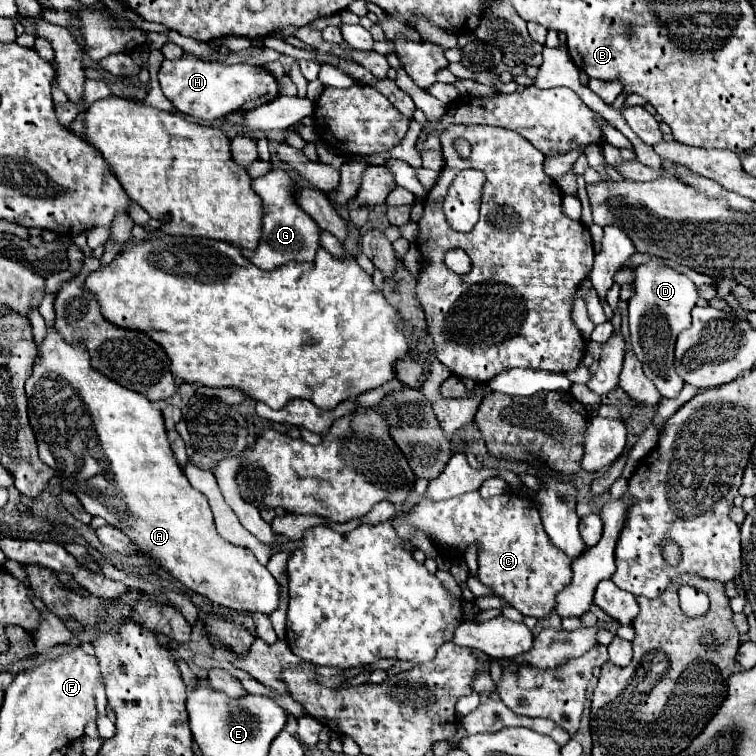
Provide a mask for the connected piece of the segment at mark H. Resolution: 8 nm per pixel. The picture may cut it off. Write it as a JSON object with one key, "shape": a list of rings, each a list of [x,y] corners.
{"shape":[[[182,56],[176,60],[164,60],[158,78],[164,96],[174,104],[174,108],[200,120],[216,120],[240,110],[248,112],[278,96],[276,78],[262,66],[250,64],[222,64],[196,56]]]}

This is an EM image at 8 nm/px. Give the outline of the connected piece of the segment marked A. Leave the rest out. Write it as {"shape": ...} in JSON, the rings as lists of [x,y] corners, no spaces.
{"shape":[[[48,328],[40,346],[32,376],[26,380],[26,396],[40,458],[56,472],[56,480],[62,488],[72,492],[88,514],[100,516],[108,526],[122,530],[130,538],[130,546],[136,554],[146,556],[174,580],[218,606],[262,614],[270,614],[278,608],[278,582],[248,548],[230,544],[218,536],[206,496],[190,486],[170,450],[162,414],[146,396],[138,396],[138,392],[130,392],[106,380],[106,376],[98,376],[98,372],[90,368],[86,352],[82,352],[78,344],[66,344],[56,328]]]}

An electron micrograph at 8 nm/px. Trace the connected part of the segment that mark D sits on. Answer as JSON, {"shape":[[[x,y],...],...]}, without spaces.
{"shape":[[[656,260],[636,268],[634,290],[636,292],[628,302],[632,352],[640,360],[644,374],[656,384],[658,392],[664,398],[676,398],[684,380],[674,372],[674,344],[676,336],[690,326],[690,310],[696,306],[698,290],[692,280]]]}

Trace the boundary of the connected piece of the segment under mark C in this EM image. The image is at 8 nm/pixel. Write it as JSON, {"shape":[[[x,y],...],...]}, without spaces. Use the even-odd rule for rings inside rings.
{"shape":[[[478,492],[442,502],[424,500],[416,504],[410,514],[400,512],[392,524],[412,550],[410,536],[418,530],[424,530],[430,540],[442,548],[466,550],[470,544],[478,542],[478,580],[524,616],[542,618],[550,614],[554,610],[556,594],[570,584],[570,558],[550,542],[536,504],[514,492],[490,500],[484,500]]]}

